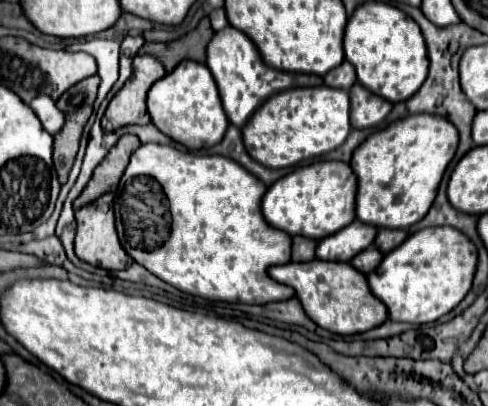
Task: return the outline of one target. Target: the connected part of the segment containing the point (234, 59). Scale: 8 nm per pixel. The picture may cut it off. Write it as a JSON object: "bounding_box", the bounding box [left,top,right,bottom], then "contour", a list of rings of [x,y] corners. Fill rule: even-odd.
{"bounding_box":[205,26,323,128],"contour":[[[227,26],[227,28],[215,32],[215,36],[211,38],[211,42],[207,46],[205,66],[211,70],[211,74],[217,82],[219,96],[221,96],[229,122],[235,124],[237,128],[241,128],[249,120],[249,114],[253,114],[253,110],[257,110],[257,106],[261,106],[261,102],[265,98],[269,98],[269,94],[275,94],[277,90],[289,90],[293,86],[309,86],[309,78],[311,78],[311,86],[323,84],[321,76],[289,74],[289,72],[273,70],[273,68],[265,66],[257,46],[241,30],[237,30],[233,26]]]}

